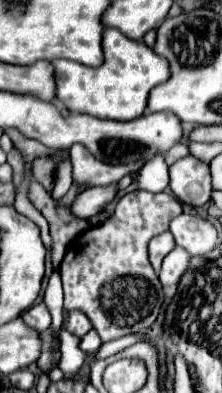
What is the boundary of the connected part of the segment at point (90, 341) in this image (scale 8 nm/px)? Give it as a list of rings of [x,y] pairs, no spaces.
[[[95,330],[87,332],[87,334],[81,338],[81,344],[79,344],[79,348],[81,348],[83,352],[87,352],[87,354],[95,352],[99,346],[101,346],[101,340],[99,340],[99,336],[97,336]]]

